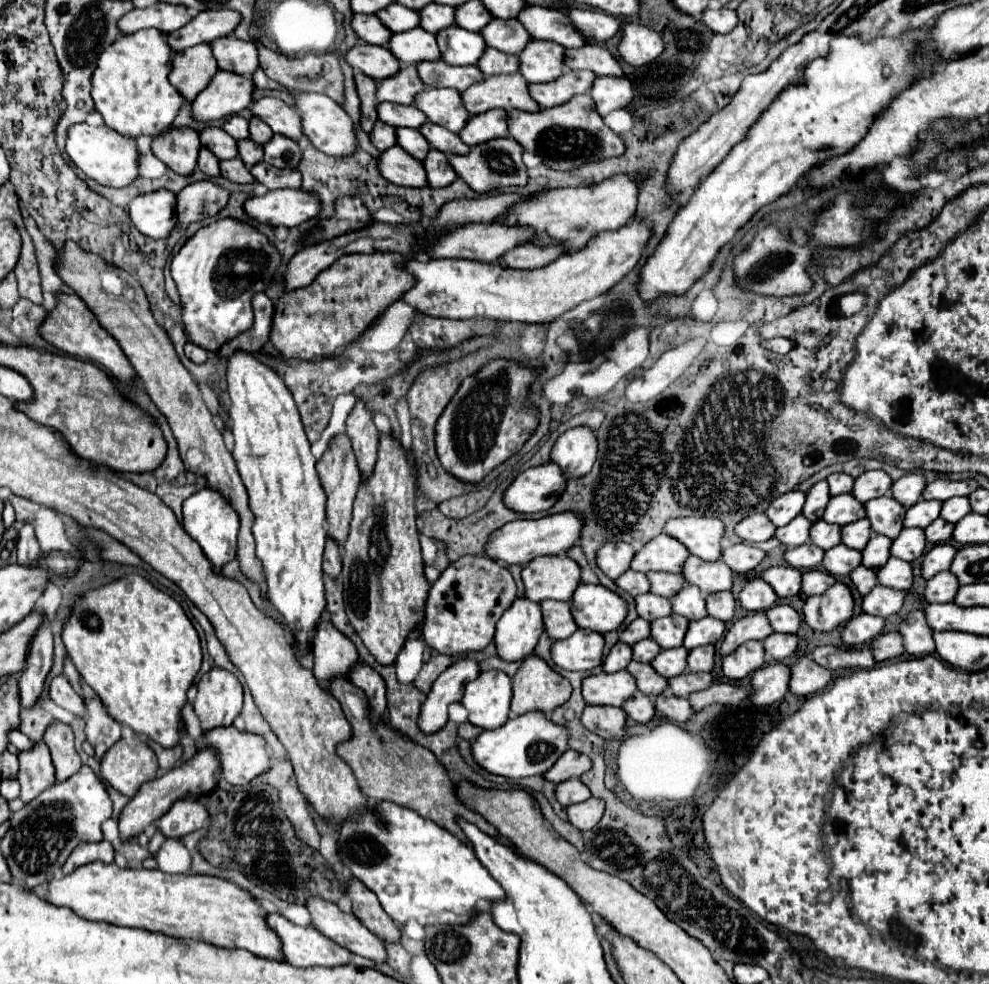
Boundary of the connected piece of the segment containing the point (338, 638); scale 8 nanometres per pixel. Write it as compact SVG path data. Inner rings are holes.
M320 620L314 634L314 676L322 688L328 688L328 678L348 676L358 660L354 642L344 636L330 620Z

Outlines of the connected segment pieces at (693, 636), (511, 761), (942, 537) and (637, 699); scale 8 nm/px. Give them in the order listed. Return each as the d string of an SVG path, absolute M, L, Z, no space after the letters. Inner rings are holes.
M712 616L690 622L686 638L684 638L684 648L692 650L696 646L716 644L724 636L724 630L726 630L726 624L718 618L712 618Z
M534 710L530 714L510 718L500 728L484 730L472 744L472 754L476 762L488 772L502 774L506 778L524 778L544 774L550 766L554 766L560 754L568 750L568 738L570 732L566 730L566 726L558 726L558 722L554 722L540 710Z
M936 518L936 522L932 522L926 530L926 540L932 542L932 544L942 544L942 542L948 542L952 540L952 532L954 532L954 524L942 520L942 518Z
M642 692L632 694L632 696L626 700L624 710L626 710L626 714L628 714L632 720L642 722L642 724L650 722L650 720L654 718L654 714L656 714L654 702L652 702L650 698L646 698L646 694L642 694Z

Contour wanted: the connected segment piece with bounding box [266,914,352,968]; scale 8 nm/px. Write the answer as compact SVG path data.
M268 914L268 926L278 934L282 942L282 954L288 964L294 966L340 966L350 962L350 952L322 936L314 928L292 924L290 920Z

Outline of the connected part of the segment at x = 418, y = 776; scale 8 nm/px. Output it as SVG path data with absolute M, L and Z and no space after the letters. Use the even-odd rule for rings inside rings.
M334 678L334 682L330 682L330 692L340 700L340 704L342 704L344 712L346 712L346 718L348 718L348 722L352 726L352 738L348 738L346 742L338 744L336 746L336 754L352 768L352 772L354 772L354 776L358 780L358 786L360 786L364 796L372 798L374 802L388 800L388 802L394 802L398 806L410 808L410 810L418 812L420 816L424 816L424 818L436 822L438 826L446 828L448 832L456 834L464 842L466 842L466 836L460 830L460 826L456 824L454 816L462 816L468 822L476 824L486 834L498 836L496 828L490 822L486 822L480 814L464 808L464 804L456 798L454 784L448 778L446 768L438 762L438 758L430 750L422 748L418 742L408 738L406 734L402 734L396 728L392 728L390 722L382 720L382 724L374 728L370 718L366 718L366 716L364 718L356 718L352 714L352 710L344 702L344 692L346 690L358 692L358 688L348 678ZM390 748L392 748L392 760L390 760Z

